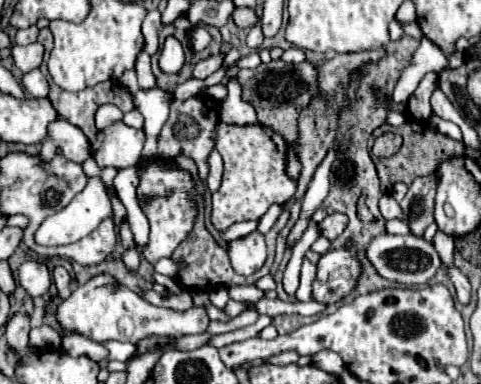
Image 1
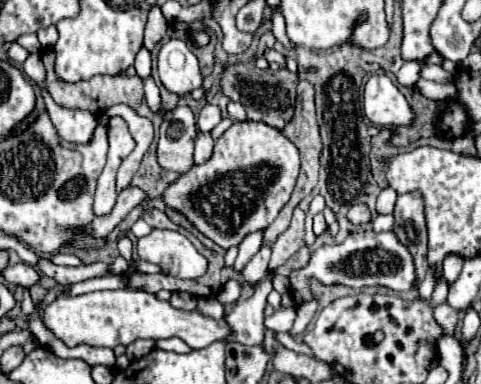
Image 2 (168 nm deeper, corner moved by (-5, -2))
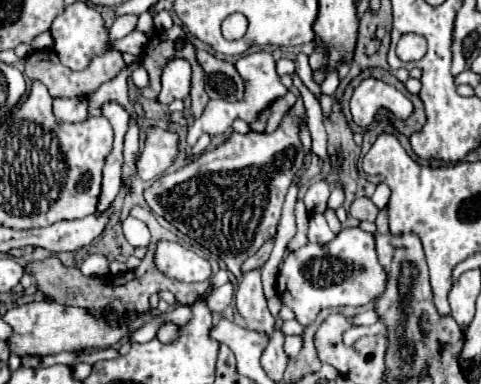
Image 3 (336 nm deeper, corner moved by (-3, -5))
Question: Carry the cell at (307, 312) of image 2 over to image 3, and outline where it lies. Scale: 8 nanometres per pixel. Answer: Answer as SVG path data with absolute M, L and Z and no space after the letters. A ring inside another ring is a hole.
M288 335L286 337L286 345L284 345L284 349L286 349L286 353L288 353L288 357L294 357L298 351L300 351L300 347L302 347L302 335Z

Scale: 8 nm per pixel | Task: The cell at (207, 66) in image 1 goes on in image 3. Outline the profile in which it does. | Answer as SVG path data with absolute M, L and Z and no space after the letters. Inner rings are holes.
M168 59L162 69L162 91L160 103L172 103L174 99L186 99L190 95L192 67L186 59Z

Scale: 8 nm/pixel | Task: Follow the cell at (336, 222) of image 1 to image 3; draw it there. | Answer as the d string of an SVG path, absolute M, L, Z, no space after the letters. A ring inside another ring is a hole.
M360 197L350 205L350 215L358 221L374 221L378 211L380 209L368 197Z

